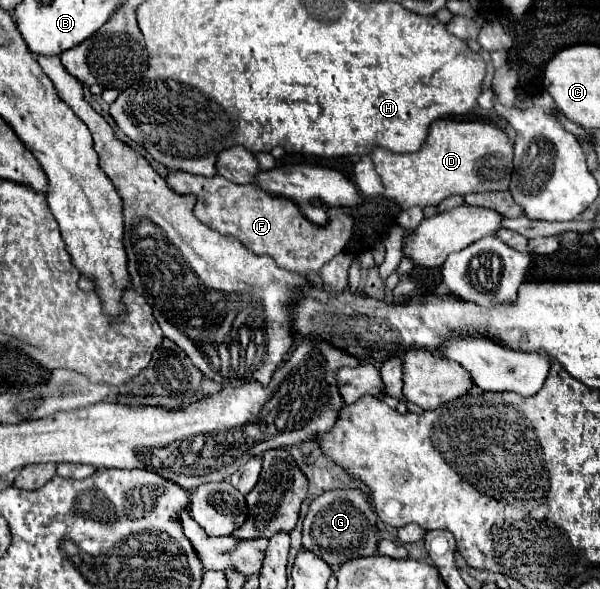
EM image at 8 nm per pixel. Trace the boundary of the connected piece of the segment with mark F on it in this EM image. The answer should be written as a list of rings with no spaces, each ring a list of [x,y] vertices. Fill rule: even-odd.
[[[169,172],[165,182],[173,192],[197,194],[195,216],[201,222],[207,222],[207,226],[213,226],[223,234],[239,238],[251,252],[269,254],[279,266],[299,274],[319,272],[323,264],[327,264],[345,248],[353,234],[355,220],[343,208],[331,208],[331,222],[327,226],[317,226],[301,214],[299,206],[293,200],[269,196],[255,184],[239,186],[225,180],[223,176],[199,178],[187,172]]]

